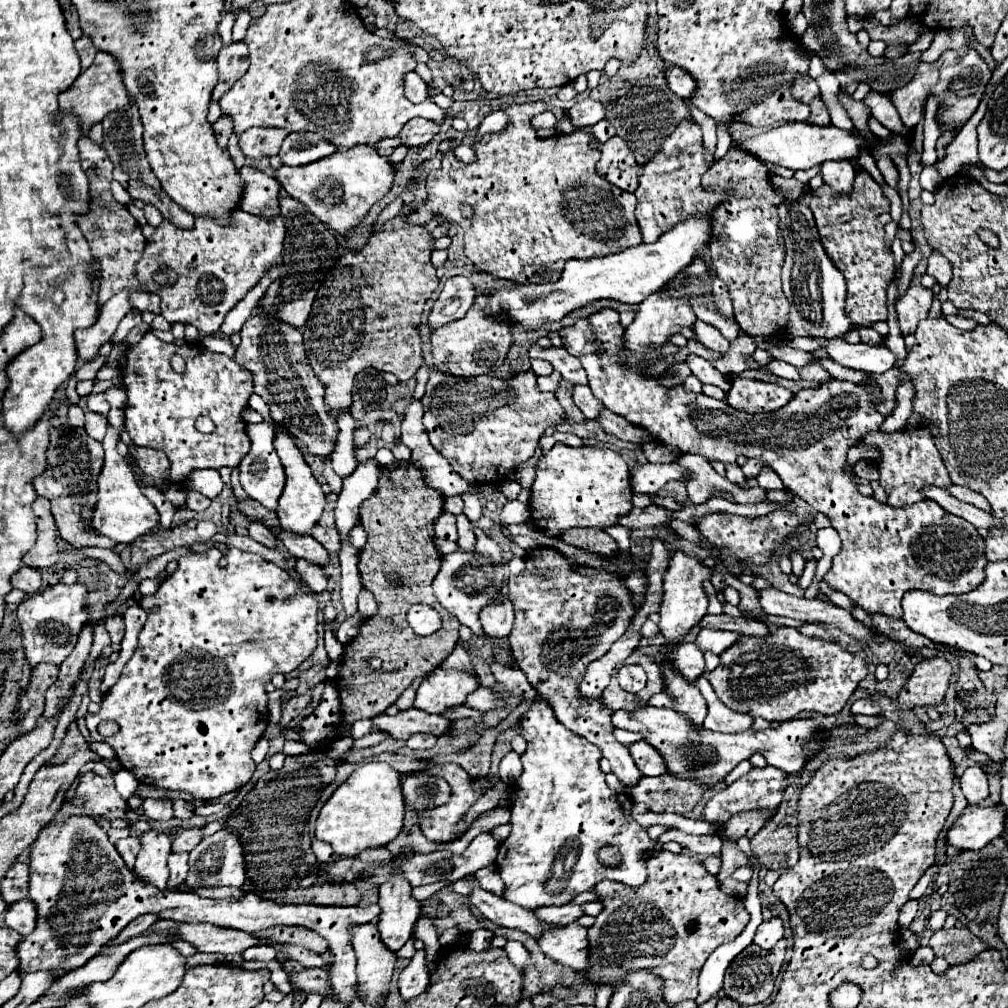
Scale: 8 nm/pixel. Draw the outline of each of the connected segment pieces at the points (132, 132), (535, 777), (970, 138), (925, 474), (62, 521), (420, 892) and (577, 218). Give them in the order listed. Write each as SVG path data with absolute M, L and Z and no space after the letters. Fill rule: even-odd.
M105 116L103 118L103 148L107 152L107 156L111 158L111 162L115 164L113 170L113 178L131 194L133 200L143 200L145 204L153 204L161 216L165 220L169 220L171 224L175 224L177 228L189 230L195 226L195 218L193 214L183 212L183 208L179 208L161 188L161 182L155 178L153 170L149 168L145 150L143 150L143 126L139 122L139 116Z
M535 700L529 706L529 710L519 718L519 734L527 740L527 752L521 756L523 774L513 784L517 792L517 798L511 800L513 832L501 844L501 852L497 856L497 870L505 882L505 894L503 894L505 900L519 904L523 908L529 908L529 910L537 910L545 906L565 906L577 894L593 890L605 878L613 878L611 874L623 874L623 884L641 886L647 880L645 860L651 858L653 852L657 852L661 844L671 842L671 840L679 842L693 854L703 854L703 856L721 854L723 840L719 836L693 836L693 834L683 834L679 830L671 830L663 834L663 838L651 840L647 830L641 828L631 818L633 800L627 794L613 792L607 786L605 774L599 768L601 750L595 744L587 742L583 736L567 730L555 718L549 702ZM605 844L617 846L623 852L623 866L605 868L597 860L597 852Z
M999 83L995 84L991 89L989 89L979 104L979 110L971 116L971 120L961 128L961 132L953 138L953 142L945 148L945 156L941 162L937 162L937 170L939 170L940 175L943 178L951 178L955 176L959 170L961 170L961 164L973 164L973 166L979 166L983 174L985 168L977 156L977 124L981 122L981 118L985 115L987 110L987 105L991 99L993 92L996 86Z
M901 430L897 434L885 434L885 432L871 432L867 438L863 438L863 444L859 446L877 446L881 450L881 460L877 462L879 468L879 482L885 488L891 506L909 506L919 500L923 500L921 486L951 486L951 478L943 466L943 460L939 456L939 450L933 444L933 436L929 430Z
M53 428L51 446L47 450L49 468L39 478L35 478L35 492L51 502L51 510L61 532L61 538L71 546L87 548L115 548L115 540L107 540L91 530L91 516L97 504L97 480L103 468L103 446L93 440L83 428ZM89 516L89 518L87 518Z
M437 882L437 884L431 884L431 886L421 886L421 888L415 888L415 890L413 890L413 896L415 896L419 902L423 902L423 900L431 898L435 892L439 892L441 888L445 888L447 884L451 884L451 882Z
M529 102L529 104L515 104L515 106L509 106L505 108L505 112L511 116L511 124L501 130L501 132L495 132L495 134L485 134L481 138L481 142L473 144L473 150L475 150L475 162L471 164L463 164L461 160L455 158L453 150L447 150L443 152L443 160L441 160L441 168L431 172L427 176L427 198L425 202L417 208L417 212L414 212L406 217L409 224L427 224L435 214L443 214L445 218L457 222L463 232L465 232L465 256L481 270L481 272L487 272L487 274L493 274L497 278L503 278L503 280L513 280L517 284L527 284L527 282L533 282L533 284L545 284L545 282L557 282L559 280L559 274L563 272L563 266L567 260L571 258L577 258L577 260L589 260L589 258L603 258L603 256L609 256L609 254L617 254L629 246L637 246L641 244L641 232L639 232L639 226L637 224L629 224L625 228L613 228L613 208L615 212L623 212L623 210L635 210L635 196L629 194L629 192L623 192L623 190L613 190L613 184L609 184L605 178L601 178L595 170L595 164L599 160L599 150L593 148L593 136L585 130L575 130L571 134L559 134L559 136L553 136L553 138L539 138L535 134L535 128L531 126L531 118L539 112L545 110L545 104L543 102ZM463 204L469 204L473 208L473 216L467 218L461 214L461 206Z

